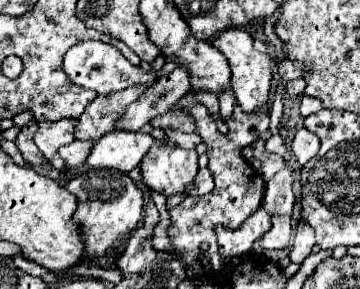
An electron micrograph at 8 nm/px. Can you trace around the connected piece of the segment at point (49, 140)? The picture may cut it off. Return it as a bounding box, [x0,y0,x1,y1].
[35,118,77,168]

